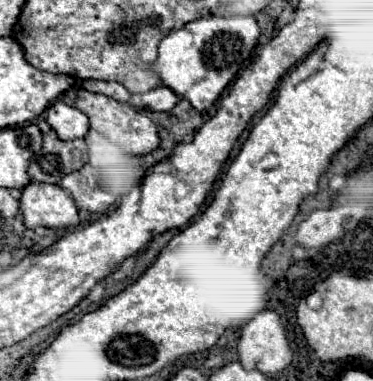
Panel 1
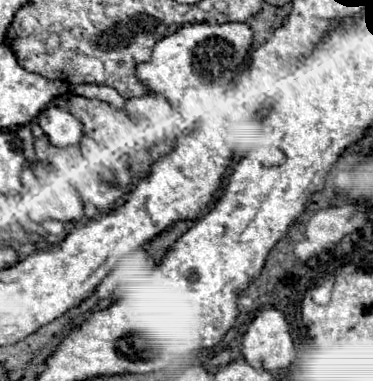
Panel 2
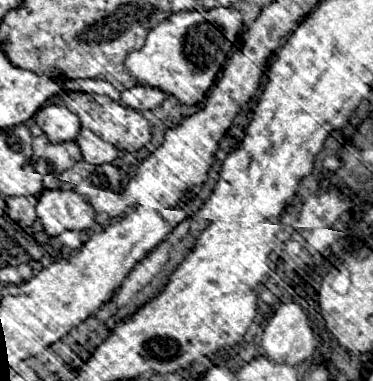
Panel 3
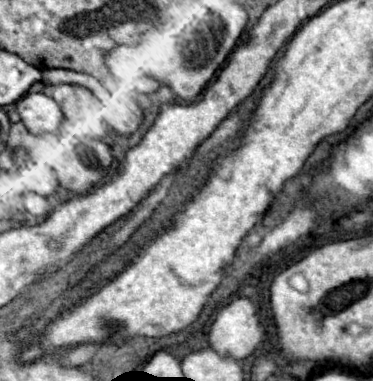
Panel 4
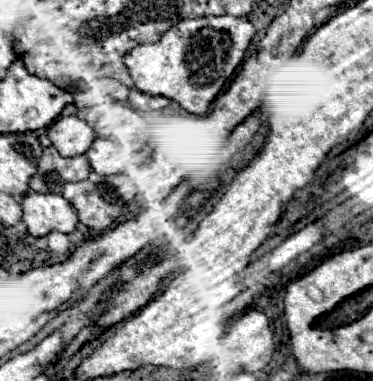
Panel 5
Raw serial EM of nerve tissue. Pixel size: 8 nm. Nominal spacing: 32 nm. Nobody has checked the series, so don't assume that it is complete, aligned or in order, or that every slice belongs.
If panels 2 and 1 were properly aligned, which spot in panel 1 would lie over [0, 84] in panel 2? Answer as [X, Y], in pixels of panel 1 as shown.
[6, 80]

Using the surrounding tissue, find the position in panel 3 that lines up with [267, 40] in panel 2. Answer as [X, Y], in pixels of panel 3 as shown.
[257, 20]

